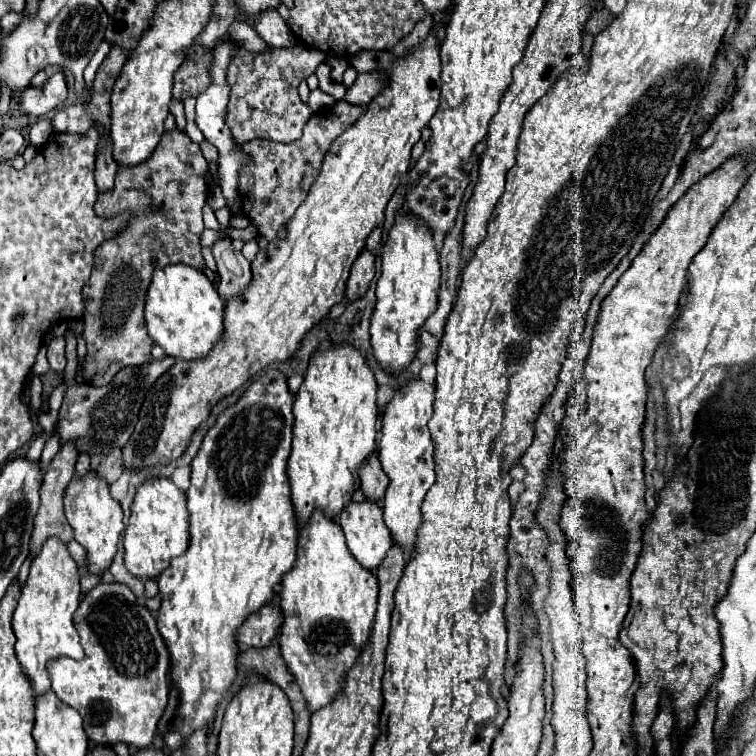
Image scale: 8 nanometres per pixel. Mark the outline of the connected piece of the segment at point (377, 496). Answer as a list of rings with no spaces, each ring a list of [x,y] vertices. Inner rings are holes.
[[[374,451],[374,455],[368,455],[368,459],[364,461],[364,467],[360,467],[360,483],[362,483],[362,491],[366,495],[366,499],[372,499],[376,503],[382,501],[386,487],[388,487],[388,477],[382,471],[382,465],[378,461],[378,453]]]

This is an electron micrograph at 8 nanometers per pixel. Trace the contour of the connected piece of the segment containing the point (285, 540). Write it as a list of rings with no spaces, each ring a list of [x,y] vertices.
[[[278,369],[256,377],[246,393],[222,411],[210,431],[204,435],[198,455],[192,459],[190,487],[186,491],[186,507],[190,513],[190,543],[184,555],[172,563],[158,577],[162,607],[158,615],[158,629],[166,639],[170,651],[170,677],[180,689],[180,709],[172,731],[164,735],[166,751],[180,749],[192,731],[210,727],[216,707],[236,677],[236,635],[234,629],[244,619],[270,603],[274,585],[288,573],[296,561],[298,519],[290,499],[290,483],[286,475],[286,461],[292,447],[292,413],[294,395],[288,391],[286,375]]]

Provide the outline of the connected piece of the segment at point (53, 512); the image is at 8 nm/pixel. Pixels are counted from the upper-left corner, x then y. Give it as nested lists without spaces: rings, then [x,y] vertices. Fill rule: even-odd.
[[[64,443],[64,445],[60,447],[60,451],[56,453],[56,457],[50,461],[48,469],[46,469],[44,483],[42,483],[42,489],[40,489],[40,509],[38,509],[38,515],[36,515],[36,519],[34,519],[34,533],[32,533],[32,541],[30,541],[30,553],[32,553],[32,557],[36,557],[36,555],[40,553],[42,543],[44,543],[48,537],[52,537],[52,535],[60,537],[62,541],[72,541],[72,539],[74,539],[72,527],[68,525],[66,515],[64,515],[62,497],[64,497],[64,489],[68,487],[70,479],[74,477],[76,459],[78,459],[76,445],[74,445],[74,443]]]

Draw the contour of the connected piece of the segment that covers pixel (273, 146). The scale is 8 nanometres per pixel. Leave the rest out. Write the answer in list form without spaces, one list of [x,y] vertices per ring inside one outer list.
[[[338,101],[334,107],[314,113],[306,123],[302,137],[292,143],[252,139],[240,145],[248,151],[248,155],[252,155],[252,167],[246,167],[246,171],[240,173],[242,213],[260,229],[262,237],[270,241],[276,239],[278,229],[288,223],[298,205],[306,199],[332,141],[342,135],[358,119],[358,115],[364,113],[364,109],[364,105],[348,105],[346,101]]]

